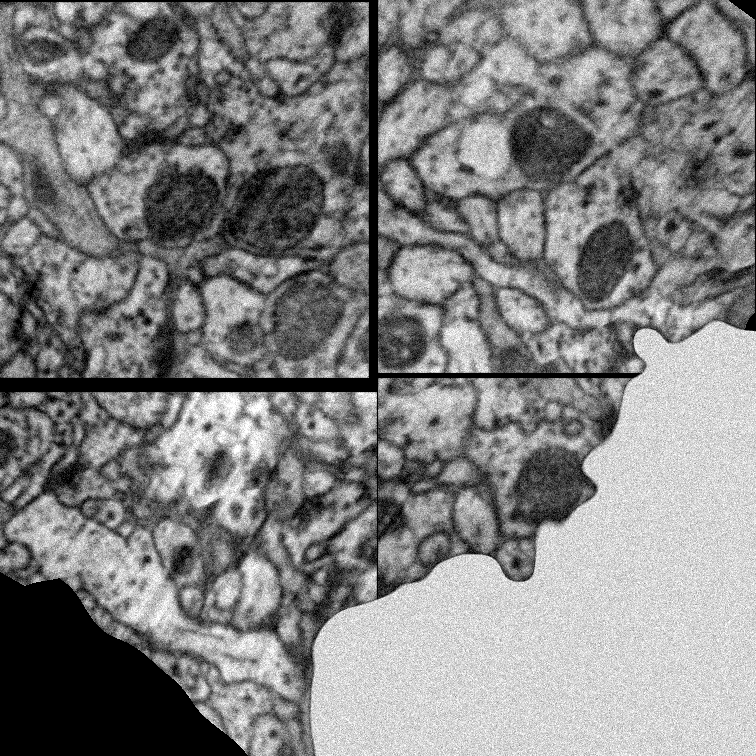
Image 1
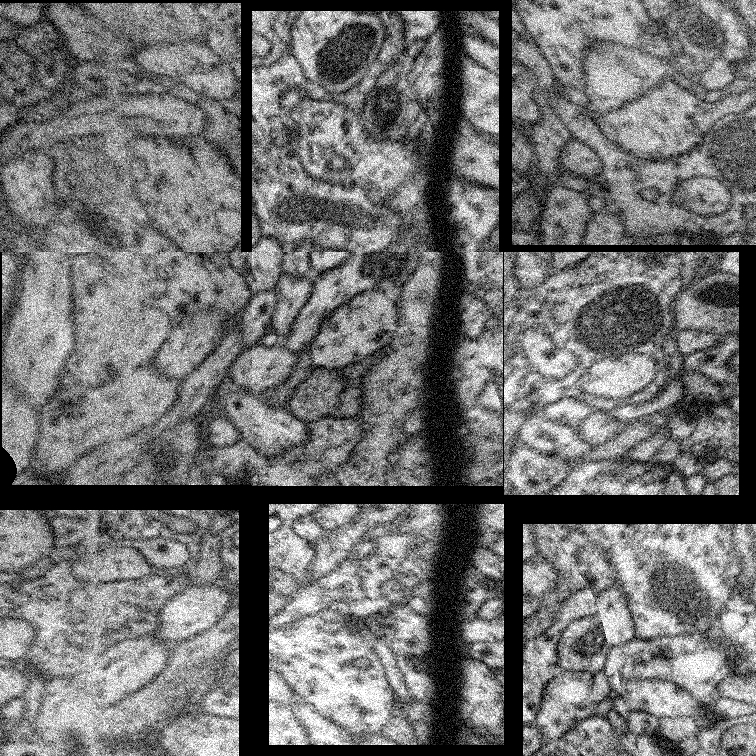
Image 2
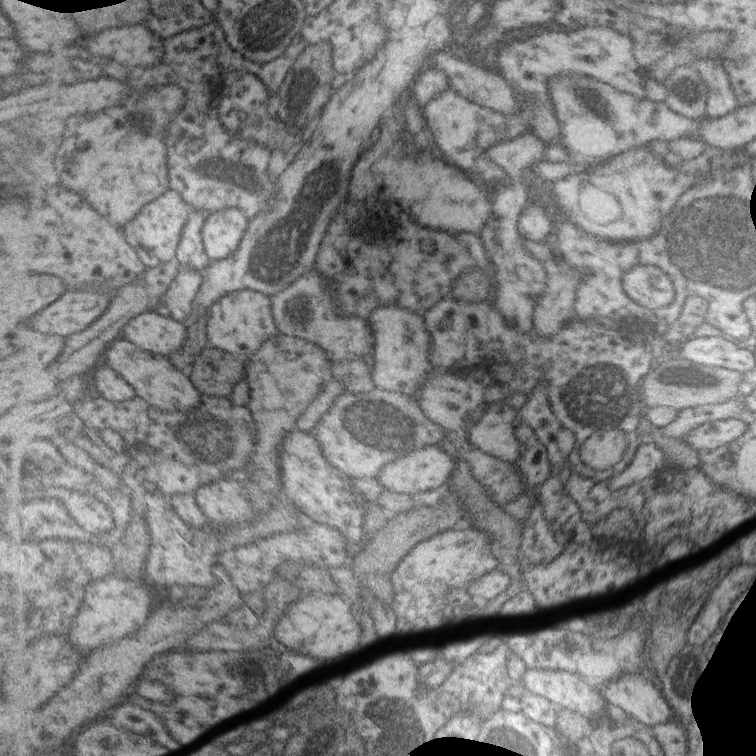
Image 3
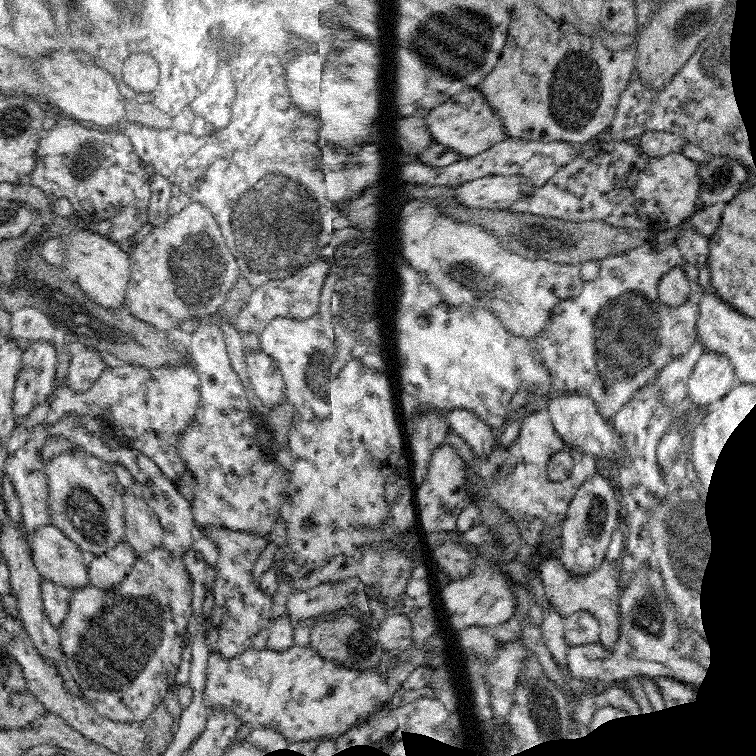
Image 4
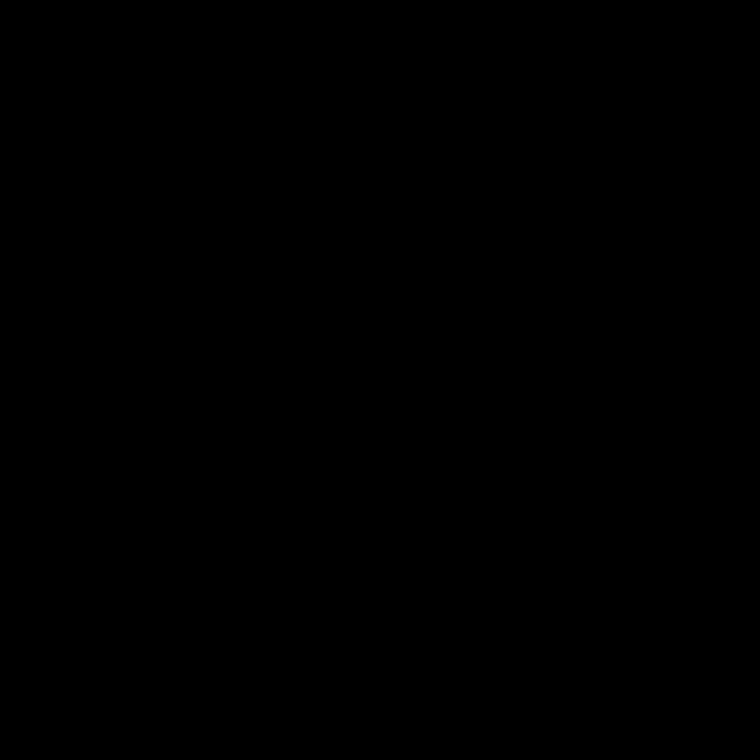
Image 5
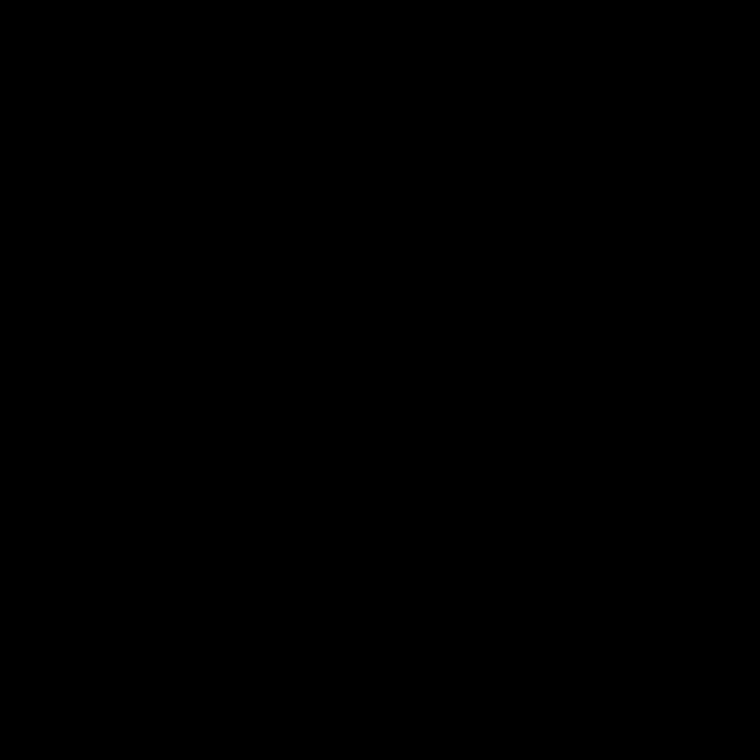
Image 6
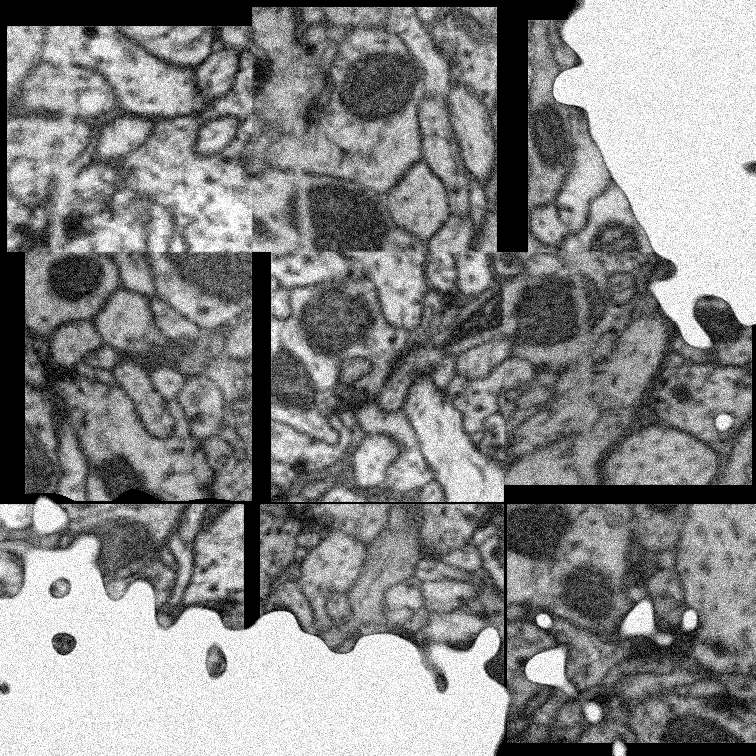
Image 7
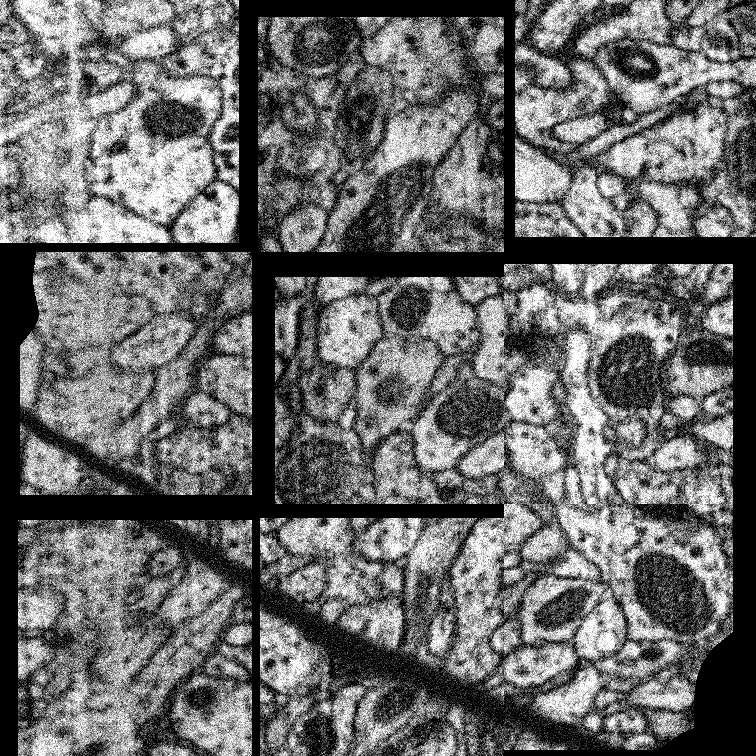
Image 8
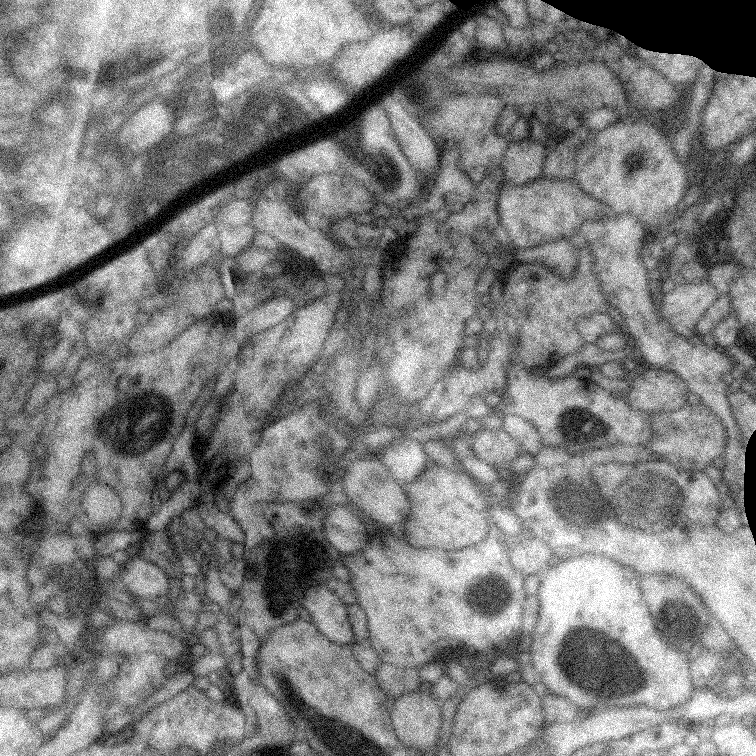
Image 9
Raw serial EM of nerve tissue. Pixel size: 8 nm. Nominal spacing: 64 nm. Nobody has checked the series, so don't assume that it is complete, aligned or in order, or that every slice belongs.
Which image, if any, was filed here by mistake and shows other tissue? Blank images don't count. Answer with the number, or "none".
9

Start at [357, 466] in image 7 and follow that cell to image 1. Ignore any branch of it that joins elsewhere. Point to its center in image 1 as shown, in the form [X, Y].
[258, 600]

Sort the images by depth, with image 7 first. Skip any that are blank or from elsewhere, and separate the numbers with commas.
7, 1, 4, 8, 3, 2

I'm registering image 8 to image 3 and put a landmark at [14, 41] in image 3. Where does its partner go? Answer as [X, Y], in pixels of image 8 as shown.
[28, 48]

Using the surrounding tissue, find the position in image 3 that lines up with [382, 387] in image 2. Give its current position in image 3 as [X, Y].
[267, 382]

